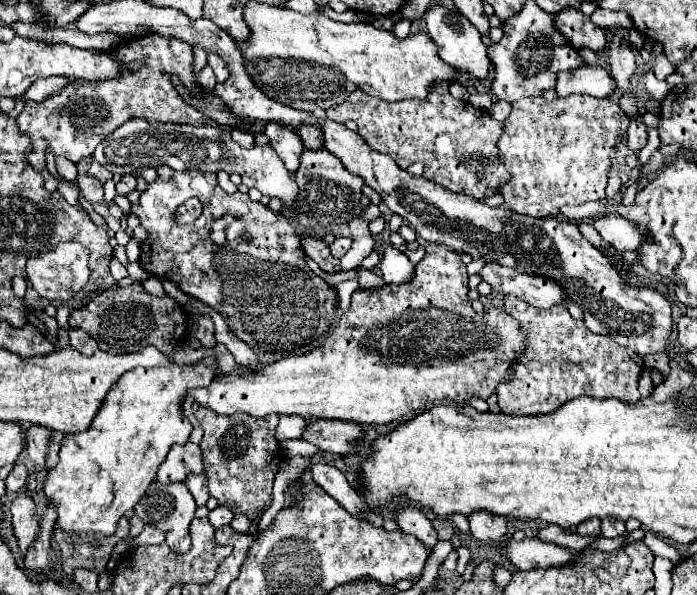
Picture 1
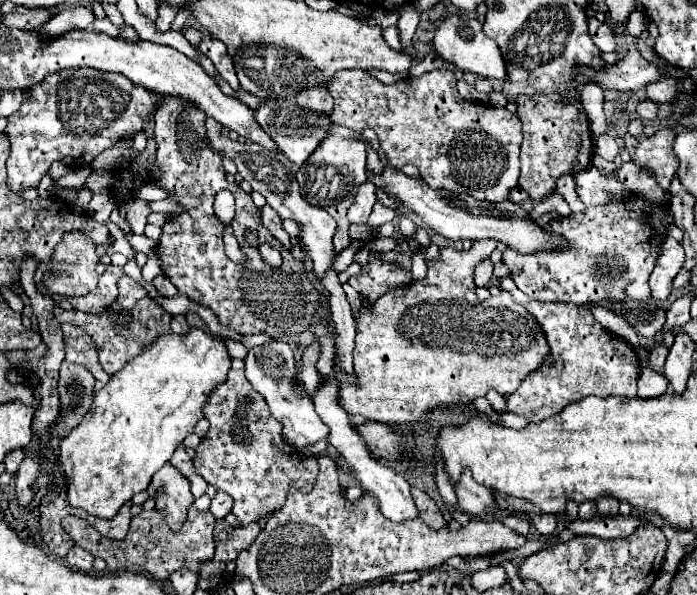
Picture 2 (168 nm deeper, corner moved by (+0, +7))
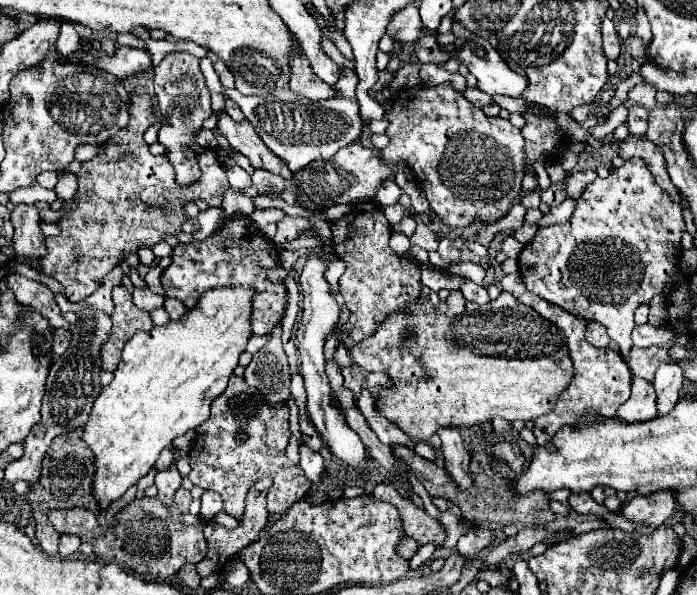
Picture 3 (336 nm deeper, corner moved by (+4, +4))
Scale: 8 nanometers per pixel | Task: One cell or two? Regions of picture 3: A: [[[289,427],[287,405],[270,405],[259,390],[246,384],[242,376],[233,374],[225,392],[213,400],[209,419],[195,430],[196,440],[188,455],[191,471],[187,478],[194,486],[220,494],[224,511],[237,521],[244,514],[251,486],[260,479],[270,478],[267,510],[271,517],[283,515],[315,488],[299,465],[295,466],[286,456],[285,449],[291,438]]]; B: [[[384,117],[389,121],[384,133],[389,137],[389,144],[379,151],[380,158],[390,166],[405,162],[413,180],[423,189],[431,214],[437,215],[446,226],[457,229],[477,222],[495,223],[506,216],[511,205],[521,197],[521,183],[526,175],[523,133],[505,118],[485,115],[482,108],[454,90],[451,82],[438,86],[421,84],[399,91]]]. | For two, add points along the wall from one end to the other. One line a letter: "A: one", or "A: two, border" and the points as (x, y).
A: one
B: one

